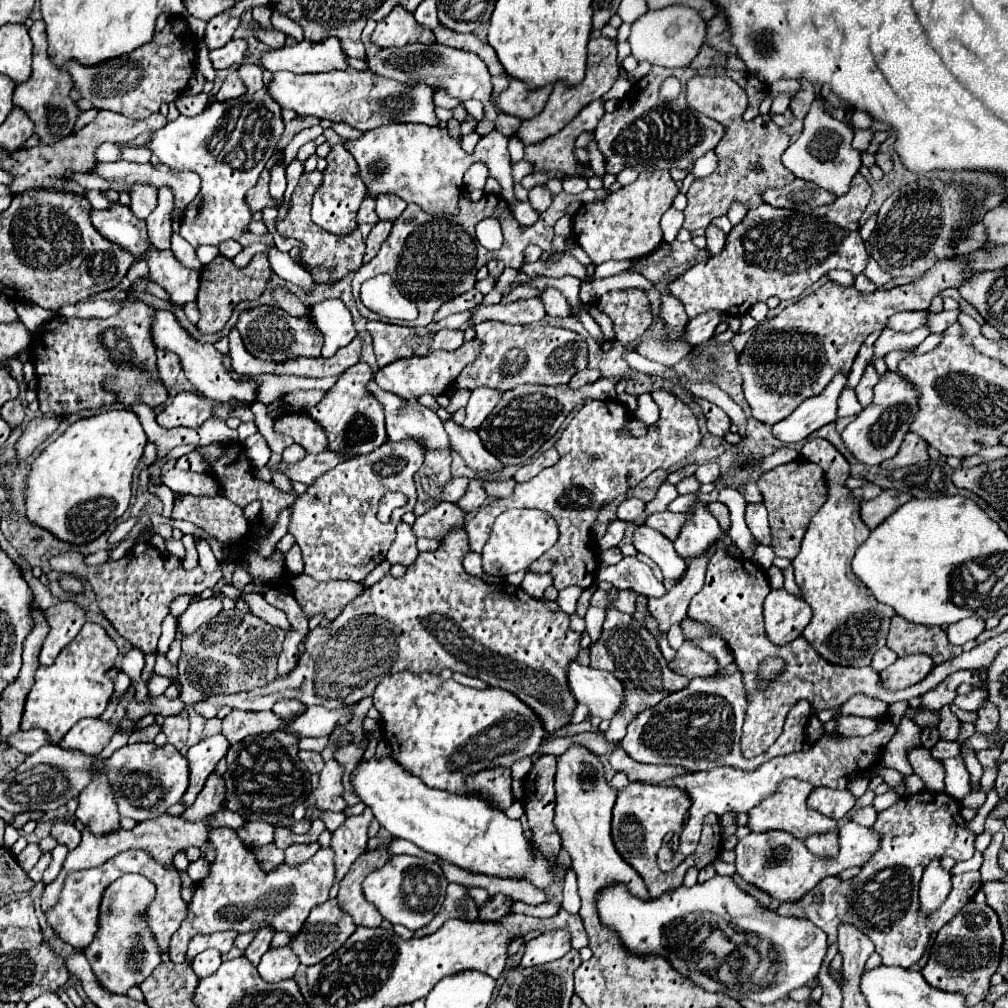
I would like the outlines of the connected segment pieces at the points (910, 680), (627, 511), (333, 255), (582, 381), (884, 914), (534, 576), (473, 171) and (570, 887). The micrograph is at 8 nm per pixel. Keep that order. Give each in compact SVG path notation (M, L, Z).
M914 653L914 655L898 657L896 663L886 667L880 675L886 687L894 691L894 689L904 689L908 685L922 681L930 673L932 667L934 667L934 661L930 655Z
M624 499L620 505L618 505L618 519L624 519L624 521L634 521L638 519L642 513L644 513L644 503L640 499Z
M316 169L316 171L304 171L302 177L300 177L300 183L296 185L294 189L294 195L292 195L292 205L294 205L294 211L290 211L290 215L276 225L278 233L282 237L294 237L298 241L304 243L302 247L302 259L304 263L310 267L312 271L312 277L318 281L318 283L334 283L338 279L342 279L344 275L348 275L350 271L356 271L360 265L362 265L362 255L364 255L364 241L362 241L362 235L360 231L352 231L350 235L334 235L334 233L328 233L324 229L320 229L316 223L312 223L310 219L310 203L312 203L312 195L314 191L318 189L318 183L322 183L322 173Z
M584 369L584 371L578 371L578 373L568 381L568 387L570 387L570 389L580 389L582 385L594 383L596 379L600 379L598 371L594 371L594 369Z
M926 789L914 795L904 795L890 809L878 813L874 829L882 833L882 847L878 847L858 877L850 881L834 877L822 879L800 901L782 903L778 913L810 919L816 927L826 931L828 943L836 941L836 927L840 919L850 919L850 923L870 935L872 943L876 945L876 953L882 955L884 965L908 969L922 957L930 935L948 923L960 911L960 907L972 901L974 893L982 887L978 871L956 875L952 891L942 909L934 911L930 917L924 917L918 913L918 889L926 865L942 857L951 857L954 861L970 859L974 855L976 835L968 829L968 821L962 819L960 809L956 809L954 797Z
M530 571L526 573L526 577L522 581L522 589L534 599L540 599L548 585L552 585L552 579L548 575L538 575L538 573L530 573Z
M474 163L474 165L468 167L468 171L466 171L466 175L464 175L464 185L466 185L468 191L484 189L486 177L488 177L488 169L486 169L482 163Z
M570 869L570 875L566 877L564 883L564 901L562 901L562 909L570 911L572 915L576 915L580 911L580 895L578 895L578 881L576 881L576 873Z

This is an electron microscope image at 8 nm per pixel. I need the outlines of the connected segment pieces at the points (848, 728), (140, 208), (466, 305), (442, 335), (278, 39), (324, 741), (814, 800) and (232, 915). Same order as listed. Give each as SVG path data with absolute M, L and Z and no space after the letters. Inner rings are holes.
M840 715L834 717L836 725L836 733L840 735L858 735L858 737L866 737L870 735L870 731L874 731L876 721L874 719L866 719L866 717L856 717L856 715Z
M132 183L130 209L134 211L134 215L138 215L138 219L146 219L150 215L150 211L154 211L156 191L158 189L154 189L150 185L144 185L144 183Z
M470 289L470 291L466 291L466 293L462 293L462 295L458 295L458 297L454 297L450 303L444 303L440 309L438 309L438 313L434 315L434 321L440 321L440 319L444 319L444 317L448 317L450 313L458 313L458 311L466 311L466 309L470 309L470 307L474 307L474 305L478 305L482 301L482 293L478 291L478 289Z
M440 329L434 337L432 349L446 349L446 351L454 351L464 343L464 331L460 329Z
M260 29L258 39L264 41L272 49L280 49L280 47L286 45L286 35L282 31L264 31L264 29Z
M303 737L299 740L299 749L316 751L321 753L329 745L328 737L318 737L318 738L307 738Z
M816 787L808 799L808 807L814 811L820 811L826 817L832 819L842 819L852 807L854 807L854 797L850 791L838 791L838 789L828 789L828 787Z
M212 827L208 833L208 843L214 847L216 859L210 863L210 873L194 889L186 921L170 939L170 959L174 963L186 961L188 941L200 933L230 929L248 933L270 923L276 931L288 931L290 935L296 935L302 929L310 909L330 897L336 877L332 849L320 849L302 865L288 867L282 863L272 873L264 873L256 863L256 853L238 837L234 829Z

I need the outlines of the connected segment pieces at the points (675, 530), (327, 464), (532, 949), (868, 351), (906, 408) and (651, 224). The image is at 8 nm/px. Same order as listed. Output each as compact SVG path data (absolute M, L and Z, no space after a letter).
M662 511L662 513L652 513L646 517L644 525L650 529L660 531L664 537L674 541L680 533L680 529L686 525L688 516L686 513L672 513L672 511Z
M326 451L322 455L306 455L302 463L296 467L286 467L286 463L280 463L280 469L290 477L290 481L302 481L306 485L312 485L318 477L334 469L336 465L348 461L350 455L338 455L336 451Z
M552 931L550 935L540 935L526 943L522 957L522 967L544 965L564 957L570 951L570 935L566 931Z
M876 331L876 333L871 333L870 335L868 335L868 337L866 337L864 343L862 343L859 353L857 354L849 373L846 388L854 389L856 385L858 385L865 371L865 368L873 358L874 341L878 339L878 335L880 335L878 331Z
M886 371L874 387L872 403L864 407L858 417L842 431L846 447L864 465L880 465L884 459L894 457L900 449L900 443L904 441L904 435L910 431L910 425L920 411L918 401L918 389L912 381L906 381L906 377L896 371Z
M642 171L638 179L616 193L606 203L584 203L574 215L572 231L576 231L576 243L588 253L594 265L604 261L636 261L650 255L662 243L660 217L670 209L678 187L668 171Z

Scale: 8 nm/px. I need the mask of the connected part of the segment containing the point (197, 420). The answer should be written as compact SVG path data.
M182 391L178 393L170 405L166 405L156 421L170 429L170 427L178 427L178 425L184 425L184 427L200 427L210 415L212 415L212 409L216 407L216 401L212 399L206 399L206 397L200 397L196 393L188 393L188 391Z

